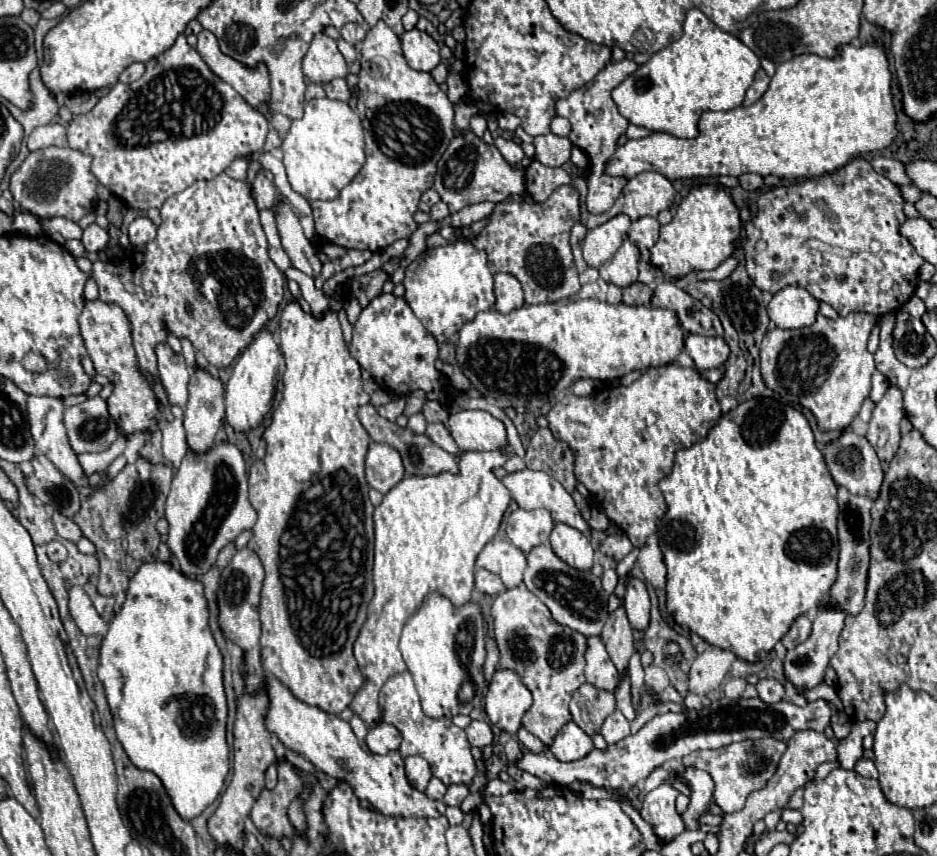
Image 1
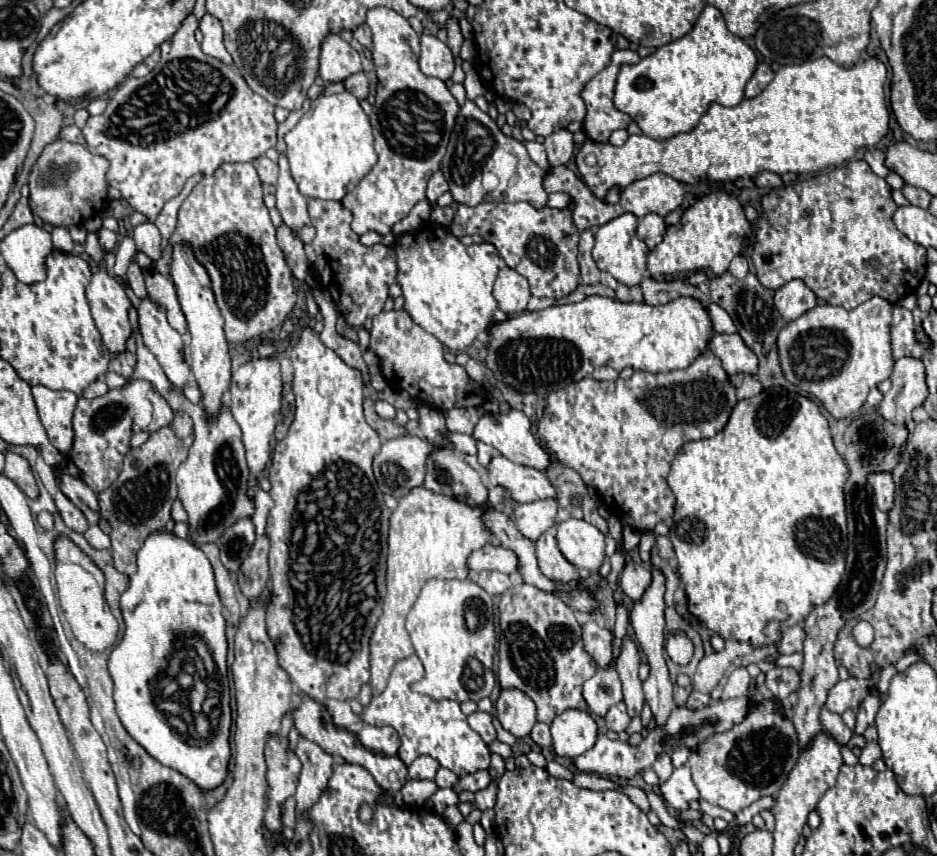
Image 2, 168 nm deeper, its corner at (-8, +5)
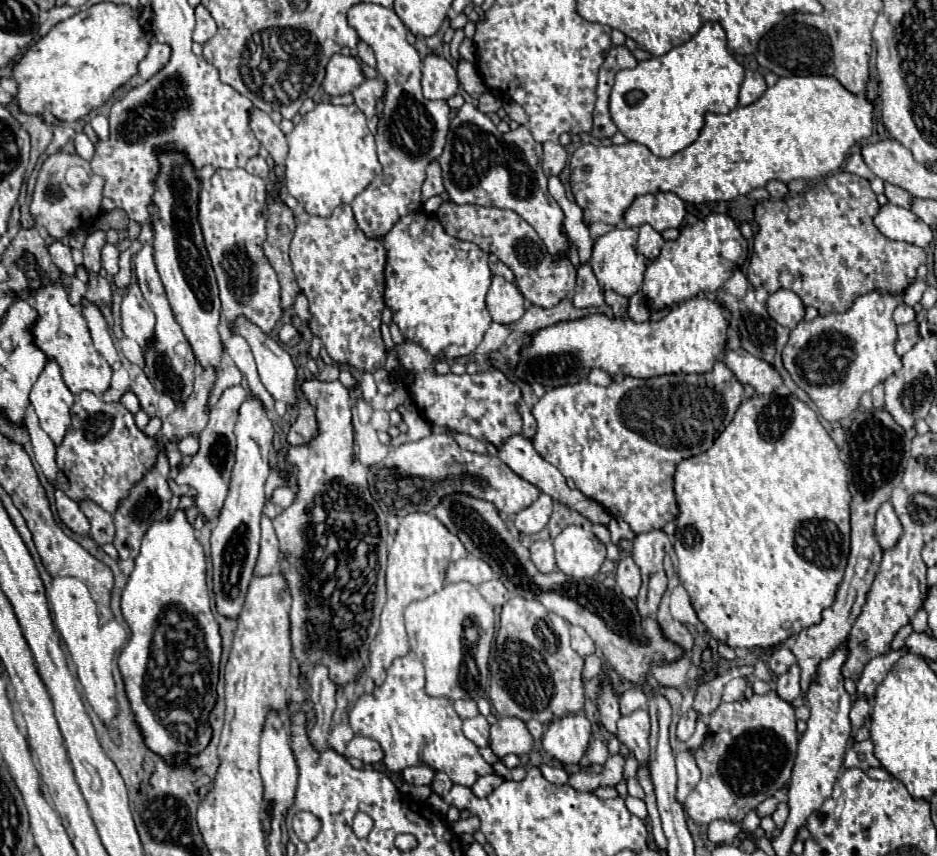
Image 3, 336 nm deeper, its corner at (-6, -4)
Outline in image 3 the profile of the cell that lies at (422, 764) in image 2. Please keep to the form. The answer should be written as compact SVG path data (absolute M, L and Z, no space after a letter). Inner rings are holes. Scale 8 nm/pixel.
M417 765L417 767L407 767L403 771L403 779L411 785L431 785L435 777L435 771L427 765Z

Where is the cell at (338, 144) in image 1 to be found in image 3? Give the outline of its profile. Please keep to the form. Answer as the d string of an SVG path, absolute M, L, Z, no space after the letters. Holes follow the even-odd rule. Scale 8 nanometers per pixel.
M317 103L313 111L301 117L291 135L287 135L287 143L289 143L289 155L285 165L285 185L287 191L299 201L299 205L309 215L329 217L333 213L331 209L335 209L341 203L351 203L355 195L359 195L373 181L373 177L381 173L381 165L375 153L375 139L367 129L365 115L359 111L357 105L345 107L345 105Z

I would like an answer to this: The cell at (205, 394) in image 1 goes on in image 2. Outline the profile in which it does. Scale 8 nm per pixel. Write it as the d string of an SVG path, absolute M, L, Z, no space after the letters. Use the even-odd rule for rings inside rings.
M187 242L173 244L171 280L175 284L179 304L185 314L185 320L187 320L187 330L191 334L191 344L185 352L185 358L199 382L205 412L215 414L221 408L223 392L229 388L229 382L231 382L231 356L227 350L225 334L223 334L223 316L215 302L215 294L211 290L211 278L209 278L205 266L197 262L195 254L191 254L191 246L187 246Z

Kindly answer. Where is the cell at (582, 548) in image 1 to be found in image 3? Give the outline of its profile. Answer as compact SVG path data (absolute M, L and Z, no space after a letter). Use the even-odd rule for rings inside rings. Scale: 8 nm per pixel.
M565 527L553 541L557 567L575 579L587 579L599 573L605 561L605 545L589 527Z

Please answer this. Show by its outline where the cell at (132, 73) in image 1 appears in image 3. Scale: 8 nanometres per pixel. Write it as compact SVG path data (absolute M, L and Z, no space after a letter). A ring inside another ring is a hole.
M153 43L147 57L139 63L139 75L143 81L151 79L167 61L169 61L169 45L163 45L163 43Z

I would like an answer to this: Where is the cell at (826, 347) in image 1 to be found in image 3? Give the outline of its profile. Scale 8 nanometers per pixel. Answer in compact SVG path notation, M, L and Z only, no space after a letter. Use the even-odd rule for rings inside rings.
M877 291L855 299L855 307L845 313L819 315L813 321L799 321L789 333L783 349L783 365L793 381L811 397L827 421L841 421L857 407L865 391L883 383L901 369L895 353L895 321L893 311L901 303L901 295L881 295Z

